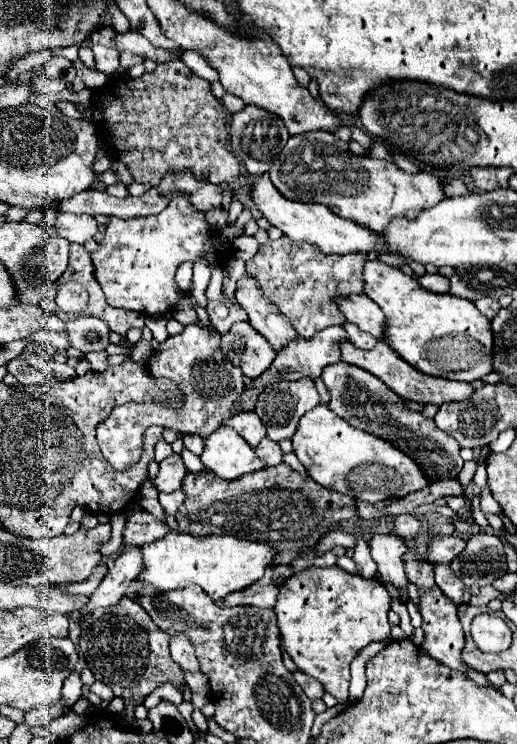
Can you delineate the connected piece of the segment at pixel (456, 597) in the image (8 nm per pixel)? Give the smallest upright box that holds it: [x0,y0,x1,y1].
[436,566,464,604]

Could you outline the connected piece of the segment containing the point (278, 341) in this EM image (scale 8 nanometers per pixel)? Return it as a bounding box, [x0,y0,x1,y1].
[236,274,298,350]

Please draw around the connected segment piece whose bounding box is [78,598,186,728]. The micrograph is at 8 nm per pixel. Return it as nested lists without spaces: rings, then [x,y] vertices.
[[[122,598],[108,610],[92,610],[92,614],[86,614],[82,622],[78,620],[78,626],[82,632],[78,646],[88,668],[94,672],[96,680],[108,684],[114,696],[122,698],[126,704],[122,718],[124,722],[120,726],[130,728],[134,724],[134,706],[142,704],[154,688],[170,682],[180,692],[186,690],[184,674],[170,658],[170,636],[160,630],[144,612],[144,608],[132,598]]]

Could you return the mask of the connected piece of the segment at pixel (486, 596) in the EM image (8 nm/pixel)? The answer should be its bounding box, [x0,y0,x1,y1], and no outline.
[469,586,494,607]

